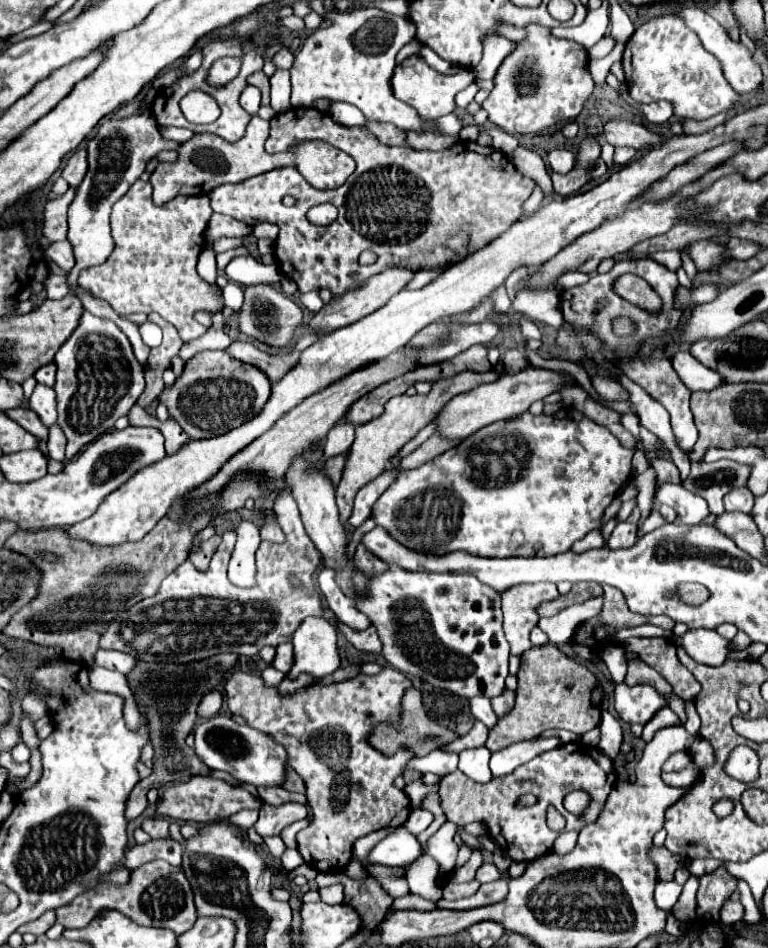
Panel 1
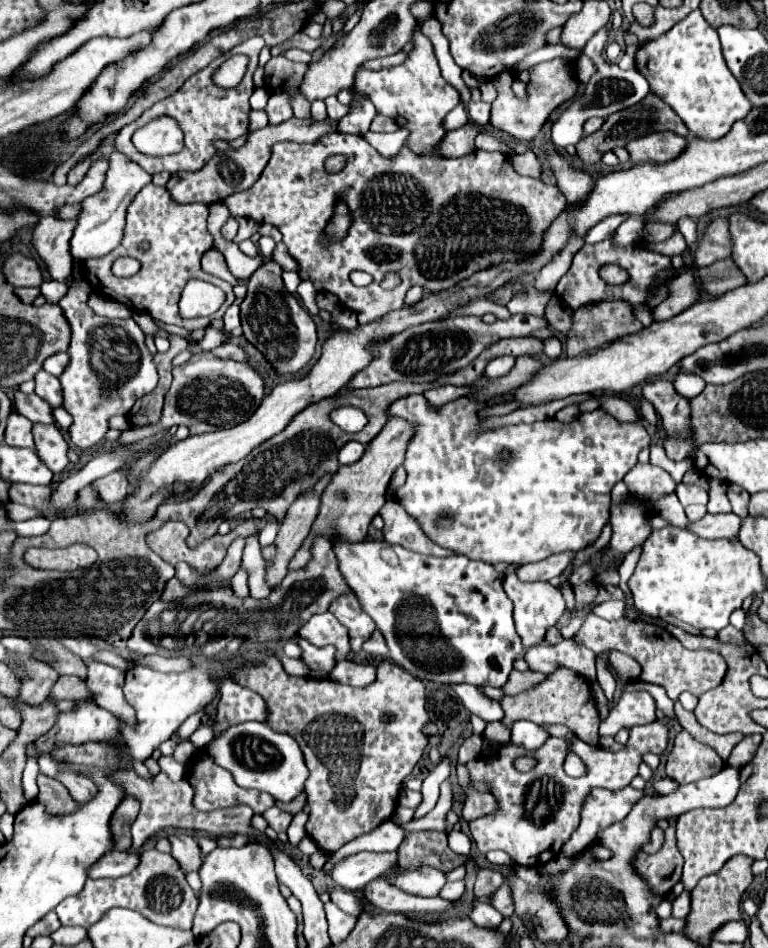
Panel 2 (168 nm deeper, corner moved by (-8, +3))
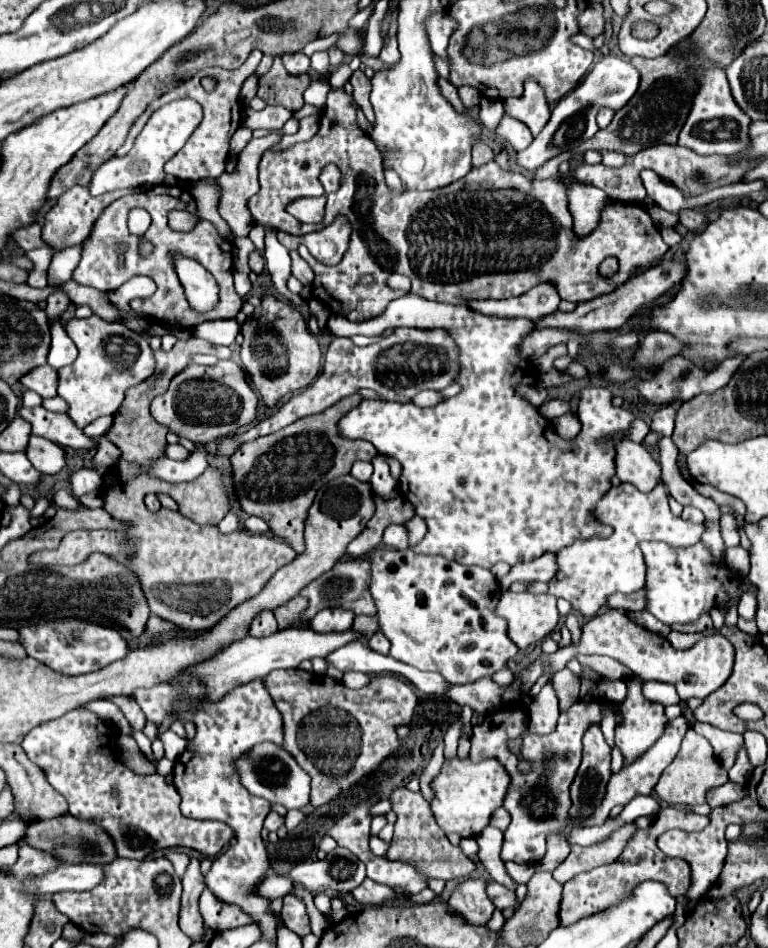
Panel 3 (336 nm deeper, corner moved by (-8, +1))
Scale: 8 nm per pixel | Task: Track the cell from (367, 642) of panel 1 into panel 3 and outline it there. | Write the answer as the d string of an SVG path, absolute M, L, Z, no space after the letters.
M380 630L374 632L374 636L368 640L368 646L370 646L372 650L380 652L380 654L388 654L388 650L390 650L390 642L388 642L388 638L386 638Z

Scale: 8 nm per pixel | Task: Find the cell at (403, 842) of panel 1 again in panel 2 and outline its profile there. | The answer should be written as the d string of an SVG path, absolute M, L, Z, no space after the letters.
M358 852L338 862L330 872L330 876L338 886L352 892L380 878L386 870L394 868L396 862L398 862L398 852Z

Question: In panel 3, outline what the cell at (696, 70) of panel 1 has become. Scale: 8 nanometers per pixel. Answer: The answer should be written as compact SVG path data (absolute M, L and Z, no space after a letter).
M704 64L706 70L700 76L700 88L696 92L692 110L686 118L686 124L678 136L678 146L686 146L694 150L700 156L710 154L724 154L724 156L740 156L750 150L750 138L748 138L748 126L750 118L736 106L730 86L726 80L724 70L712 64Z

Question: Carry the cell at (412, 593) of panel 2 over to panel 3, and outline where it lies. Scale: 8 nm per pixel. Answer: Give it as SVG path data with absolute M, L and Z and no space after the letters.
M378 548L372 554L372 582L370 592L376 598L378 624L390 640L390 656L410 664L418 670L438 672L450 684L470 684L478 678L492 676L502 670L518 648L508 642L504 618L496 616L496 602L500 600L500 586L490 570L480 566L464 566L442 556L414 554L412 550Z

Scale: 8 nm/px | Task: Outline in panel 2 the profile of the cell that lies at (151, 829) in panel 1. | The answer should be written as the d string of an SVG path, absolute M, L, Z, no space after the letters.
M180 830L180 832L170 834L170 844L172 844L172 856L180 862L184 872L200 868L202 854L200 854L200 846L196 844L194 836Z

